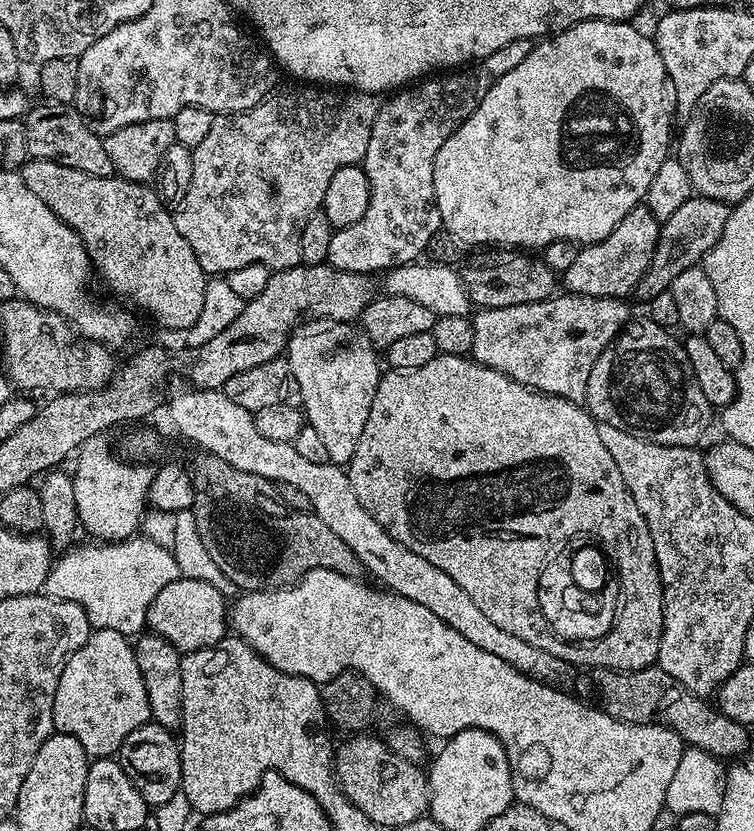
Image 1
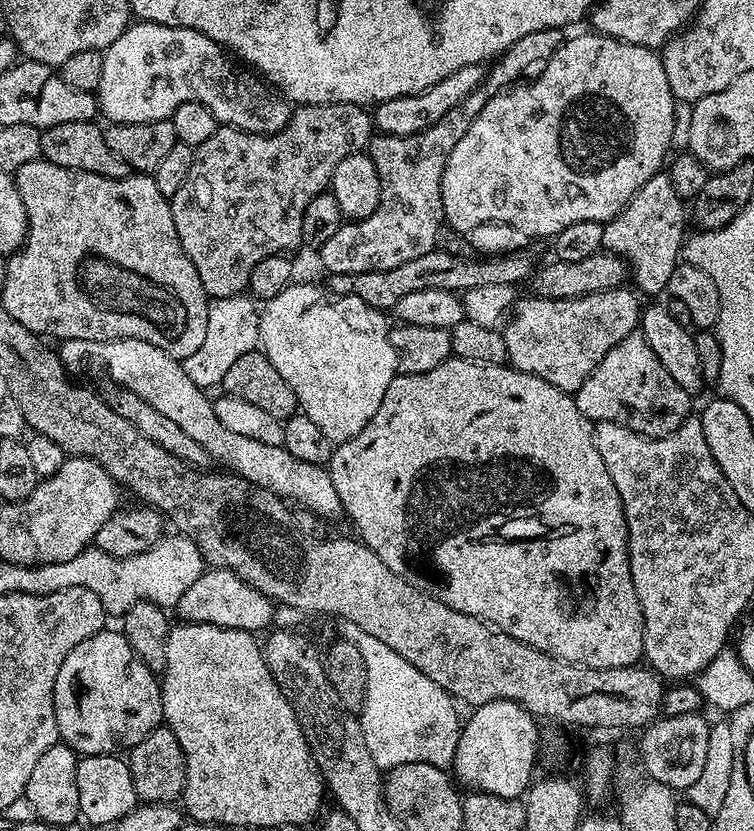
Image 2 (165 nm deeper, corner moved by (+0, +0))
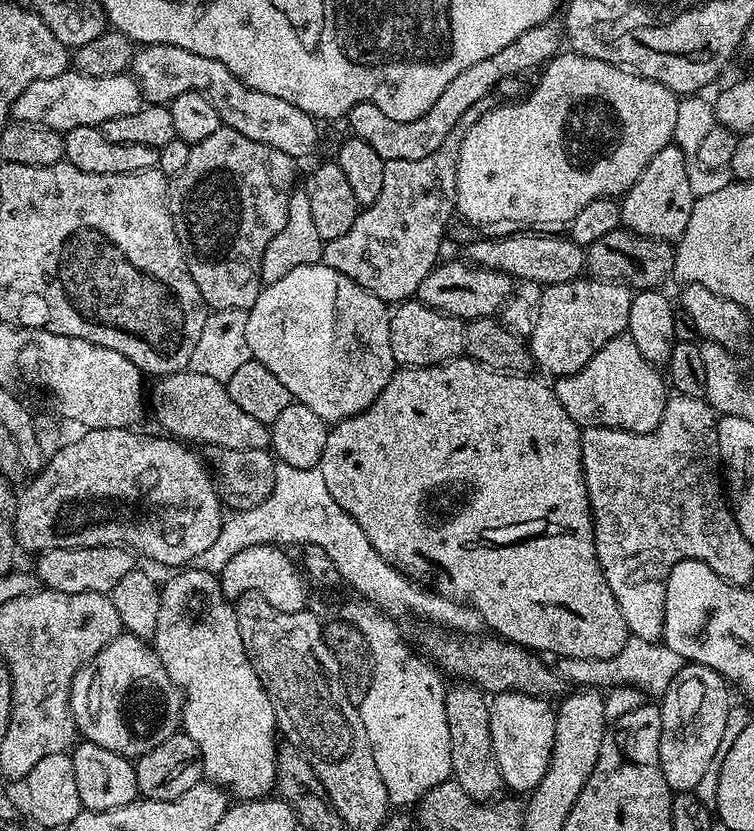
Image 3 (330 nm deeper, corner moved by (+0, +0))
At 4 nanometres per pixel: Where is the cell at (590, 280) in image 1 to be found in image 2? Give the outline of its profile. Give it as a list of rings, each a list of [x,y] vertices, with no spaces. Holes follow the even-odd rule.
[[[661,170],[654,174],[654,178],[650,178],[650,182],[646,182],[646,186],[642,186],[642,190],[638,190],[634,194],[632,201],[613,220],[609,220],[604,224],[603,251],[612,252],[615,256],[621,256],[624,259],[625,264],[628,266],[631,283],[645,297],[647,297],[646,295],[652,296],[648,298],[659,297],[656,295],[659,292],[663,293],[667,289],[670,274],[674,274],[677,264],[681,263],[682,249],[686,239],[684,216],[686,220],[685,201],[681,200],[680,195],[674,190],[667,171]]]

